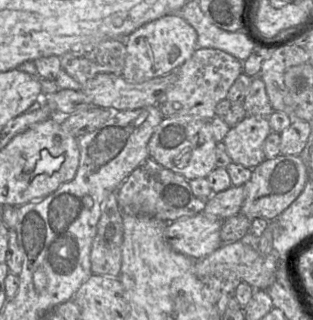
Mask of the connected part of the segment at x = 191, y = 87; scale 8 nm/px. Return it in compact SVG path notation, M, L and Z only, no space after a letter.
M197 48L193 55L176 68L177 80L160 97L156 106L162 117L194 117L212 120L218 102L227 98L233 83L243 72L243 62L234 56L212 48Z

